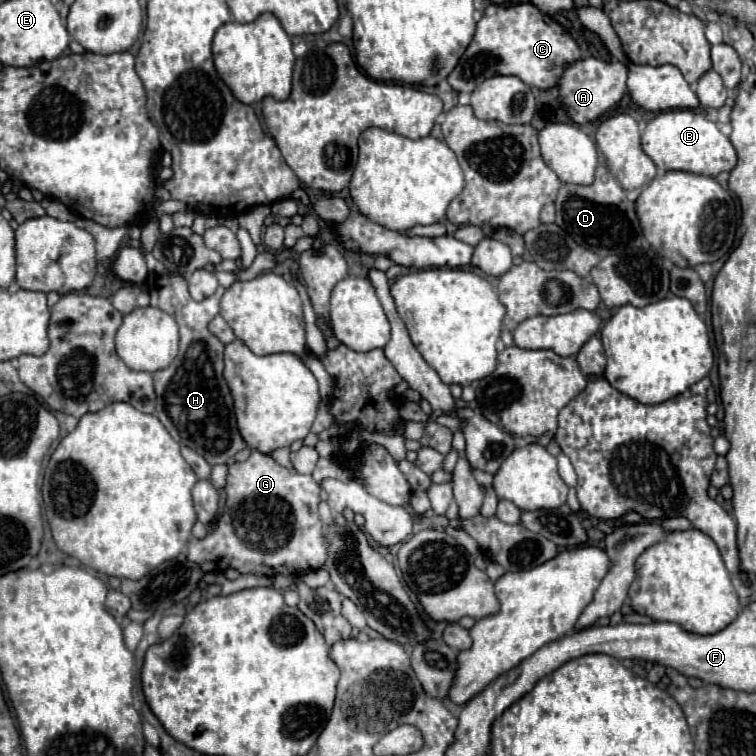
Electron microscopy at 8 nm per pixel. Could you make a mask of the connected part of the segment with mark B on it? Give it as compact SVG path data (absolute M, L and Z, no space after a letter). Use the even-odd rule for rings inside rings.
M668 110L648 122L642 134L642 148L662 170L690 170L694 174L718 176L736 166L736 150L732 142L718 130L716 122L708 120L700 110Z

